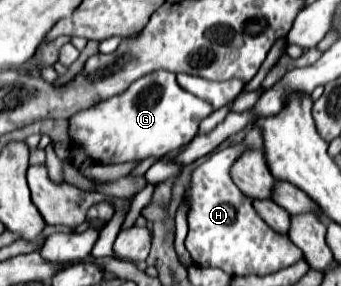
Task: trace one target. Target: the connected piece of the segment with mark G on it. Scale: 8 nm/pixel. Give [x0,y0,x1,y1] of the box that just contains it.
[69,71,213,165]

